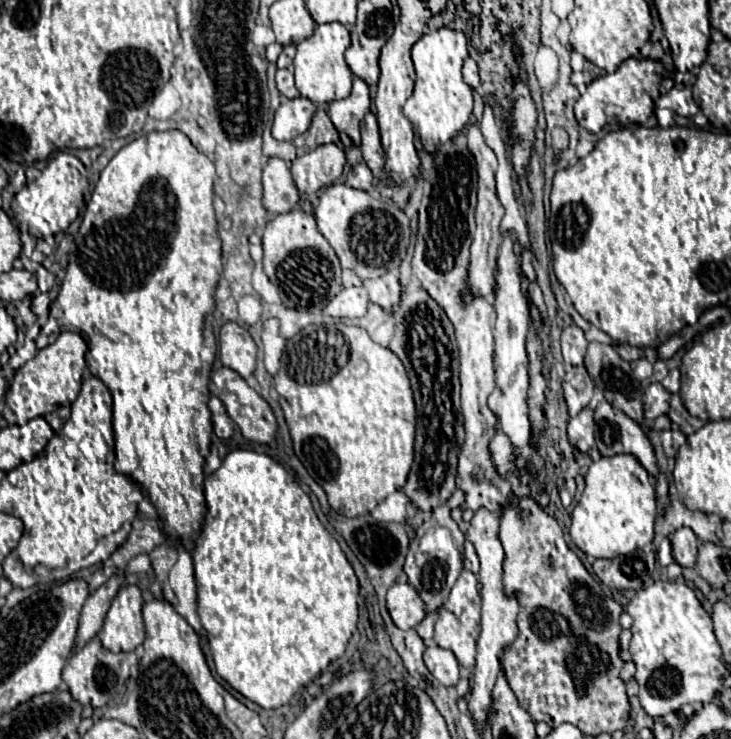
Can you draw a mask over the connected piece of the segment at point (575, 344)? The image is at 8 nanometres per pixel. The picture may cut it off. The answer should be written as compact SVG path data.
M578 326L564 328L564 332L562 332L564 362L572 364L572 366L582 366L586 350L588 350L588 340L586 340L584 332Z

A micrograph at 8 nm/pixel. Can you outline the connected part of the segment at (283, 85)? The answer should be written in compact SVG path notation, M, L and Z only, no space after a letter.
M282 68L276 72L276 86L280 90L280 94L284 94L286 98L298 98L300 92L294 86L294 74L288 68Z

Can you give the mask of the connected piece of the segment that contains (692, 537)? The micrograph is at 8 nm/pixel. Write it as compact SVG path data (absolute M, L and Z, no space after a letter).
M678 528L672 536L672 556L680 566L694 566L698 552L698 536L690 528Z

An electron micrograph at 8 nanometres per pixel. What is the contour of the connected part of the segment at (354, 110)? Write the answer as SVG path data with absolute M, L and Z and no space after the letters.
M354 78L350 96L328 104L328 114L338 132L346 132L352 144L360 144L360 122L370 110L368 84L362 78Z

